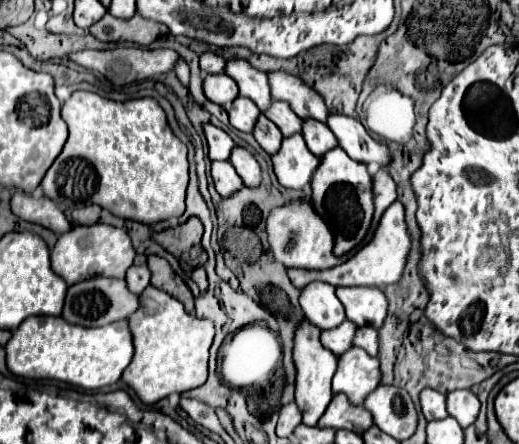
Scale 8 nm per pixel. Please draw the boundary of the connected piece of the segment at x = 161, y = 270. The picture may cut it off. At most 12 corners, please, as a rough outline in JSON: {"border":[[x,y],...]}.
{"border":[[157,256],[147,258],[151,286],[171,294],[195,314],[193,294]]}

